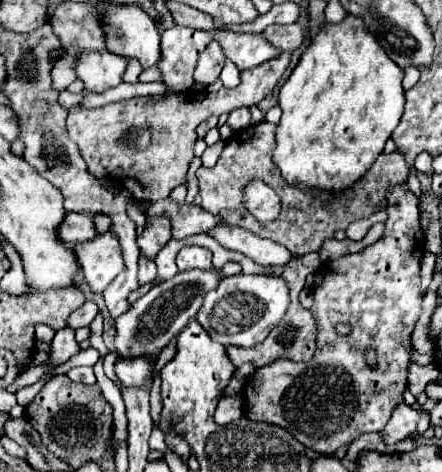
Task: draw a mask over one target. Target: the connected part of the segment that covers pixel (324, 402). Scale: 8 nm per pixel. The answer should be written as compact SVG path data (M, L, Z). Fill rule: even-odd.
M400 183L400 185L394 185L390 187L390 193L386 193L388 197L388 219L384 221L386 229L384 229L384 235L370 247L362 249L360 253L354 253L354 255L344 255L340 259L334 259L334 261L326 261L320 265L320 269L314 273L314 285L312 285L312 295L314 295L314 305L310 307L310 313L314 315L316 319L316 353L314 357L306 363L306 365L294 365L294 361L274 361L274 365L266 365L266 369L256 369L254 375L246 381L246 389L244 389L244 395L246 395L246 417L250 421L262 421L262 423L272 423L272 425L278 425L278 427L284 427L288 429L288 433L292 433L302 445L306 445L308 449L312 451L318 451L318 453L324 453L324 455L330 455L334 453L338 447L346 445L346 443L352 443L356 441L362 433L380 433L384 427L386 427L386 421L390 419L390 413L394 411L394 405L398 405L398 401L404 401L402 399L402 393L406 391L406 367L410 363L410 335L414 331L414 325L416 321L420 319L420 313L422 313L422 285L420 285L420 257L424 255L424 231L420 227L420 217L418 217L418 197L408 189L406 183ZM338 321L350 321L350 327L352 327L352 333L350 337L338 337L338 333L334 333L334 325ZM366 349L374 349L378 353L378 369L370 369L366 365L366 359L364 359L364 353Z

